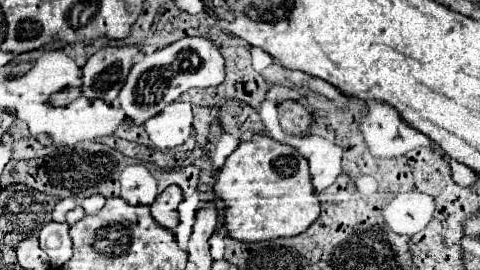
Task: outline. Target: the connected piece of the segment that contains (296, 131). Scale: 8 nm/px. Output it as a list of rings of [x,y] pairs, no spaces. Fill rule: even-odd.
[[[282,101],[278,105],[278,119],[280,119],[280,127],[284,129],[286,135],[292,137],[306,137],[310,135],[310,127],[314,123],[314,115],[310,111],[302,111],[302,103],[300,101]]]

